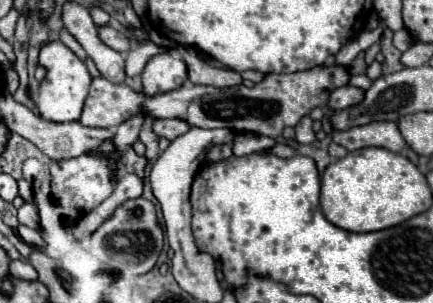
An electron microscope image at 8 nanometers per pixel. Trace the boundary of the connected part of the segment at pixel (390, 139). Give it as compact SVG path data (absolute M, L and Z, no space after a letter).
M372 121L348 131L334 131L332 141L348 151L358 151L364 147L384 147L388 151L400 153L406 145L396 123L392 121Z

